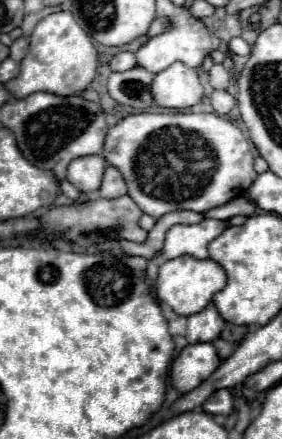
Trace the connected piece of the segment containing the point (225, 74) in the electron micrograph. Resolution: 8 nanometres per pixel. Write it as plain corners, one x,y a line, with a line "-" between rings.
214,63
212,69
208,71
208,75
210,75
210,85
214,89
228,89
230,71
224,67
224,63

